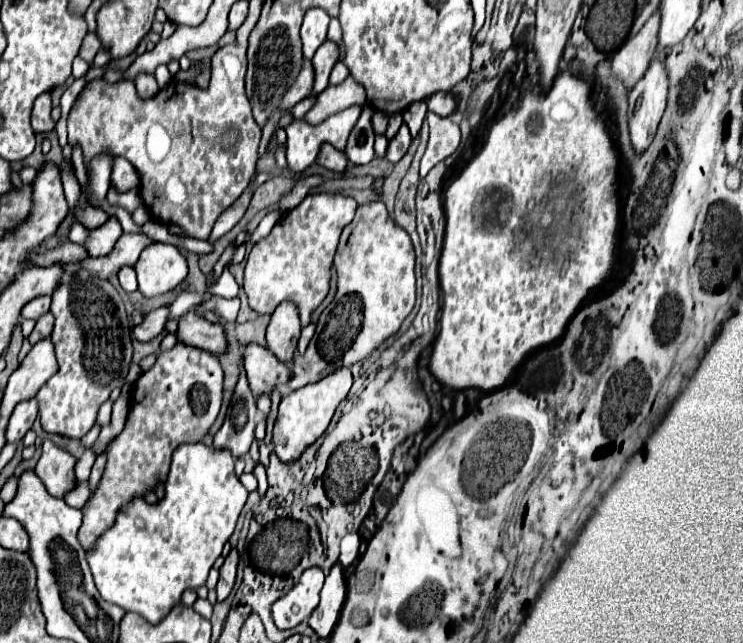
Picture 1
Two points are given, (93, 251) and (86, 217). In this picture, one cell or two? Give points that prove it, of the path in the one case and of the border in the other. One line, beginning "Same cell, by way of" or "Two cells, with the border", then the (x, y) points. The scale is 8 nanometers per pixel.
Two cells, with the border (91, 231), (92, 229), (97, 229), (98, 227), (104, 225), (104, 223), (106, 223), (106, 221), (108, 221), (110, 217)

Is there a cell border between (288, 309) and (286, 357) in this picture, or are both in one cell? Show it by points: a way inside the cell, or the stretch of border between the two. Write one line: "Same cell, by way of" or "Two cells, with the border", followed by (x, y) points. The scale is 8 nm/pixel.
Same cell, by way of (283, 334)

